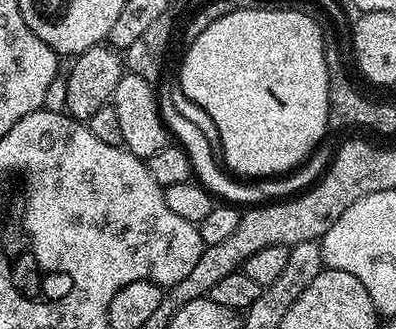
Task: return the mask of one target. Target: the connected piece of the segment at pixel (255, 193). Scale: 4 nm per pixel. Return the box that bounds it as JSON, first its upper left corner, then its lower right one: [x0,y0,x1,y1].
[158,81,285,207]

